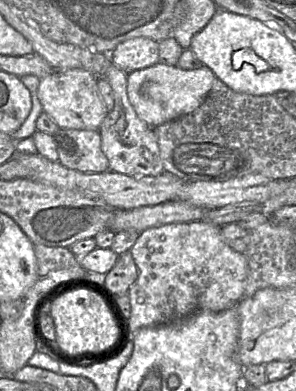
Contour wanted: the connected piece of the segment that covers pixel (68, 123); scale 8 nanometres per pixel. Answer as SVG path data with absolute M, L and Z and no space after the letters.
M82 69L55 71L40 79L37 94L43 111L62 129L98 131L109 112L103 104L97 78Z

